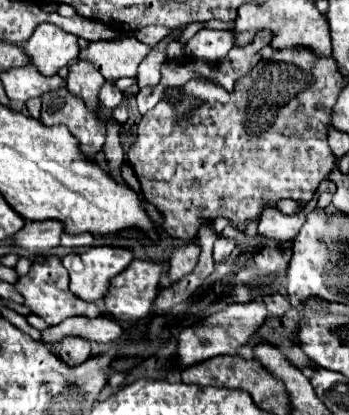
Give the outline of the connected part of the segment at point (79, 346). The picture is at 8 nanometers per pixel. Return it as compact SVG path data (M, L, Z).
M66 336L60 342L60 358L68 364L80 364L90 356L90 342L78 336Z

